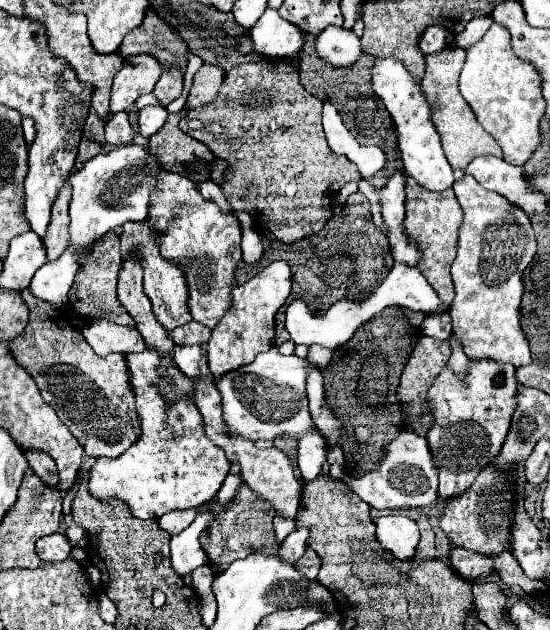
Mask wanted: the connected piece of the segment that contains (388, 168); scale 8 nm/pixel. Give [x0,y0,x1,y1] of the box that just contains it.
[299,34,403,188]

